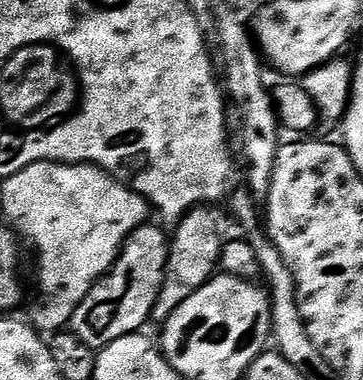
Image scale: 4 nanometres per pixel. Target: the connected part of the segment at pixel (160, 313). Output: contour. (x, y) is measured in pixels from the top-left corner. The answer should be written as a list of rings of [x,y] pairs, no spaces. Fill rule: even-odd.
[[[206,205],[193,207],[175,224],[175,231],[169,240],[167,269],[164,271],[162,289],[152,310],[153,322],[163,323],[167,320],[178,305],[215,274],[224,241],[223,238],[220,239],[218,221],[211,211],[213,210]]]

